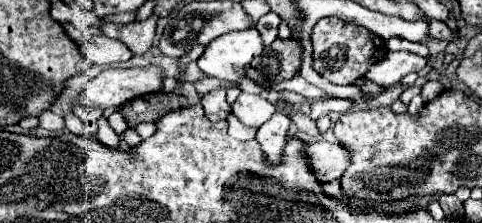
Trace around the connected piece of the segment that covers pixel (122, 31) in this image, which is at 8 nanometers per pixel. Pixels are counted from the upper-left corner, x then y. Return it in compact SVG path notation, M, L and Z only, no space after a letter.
M148 17L142 23L128 23L128 25L114 25L104 23L104 35L110 39L122 41L134 55L142 55L152 47L154 33L156 33L156 17Z

